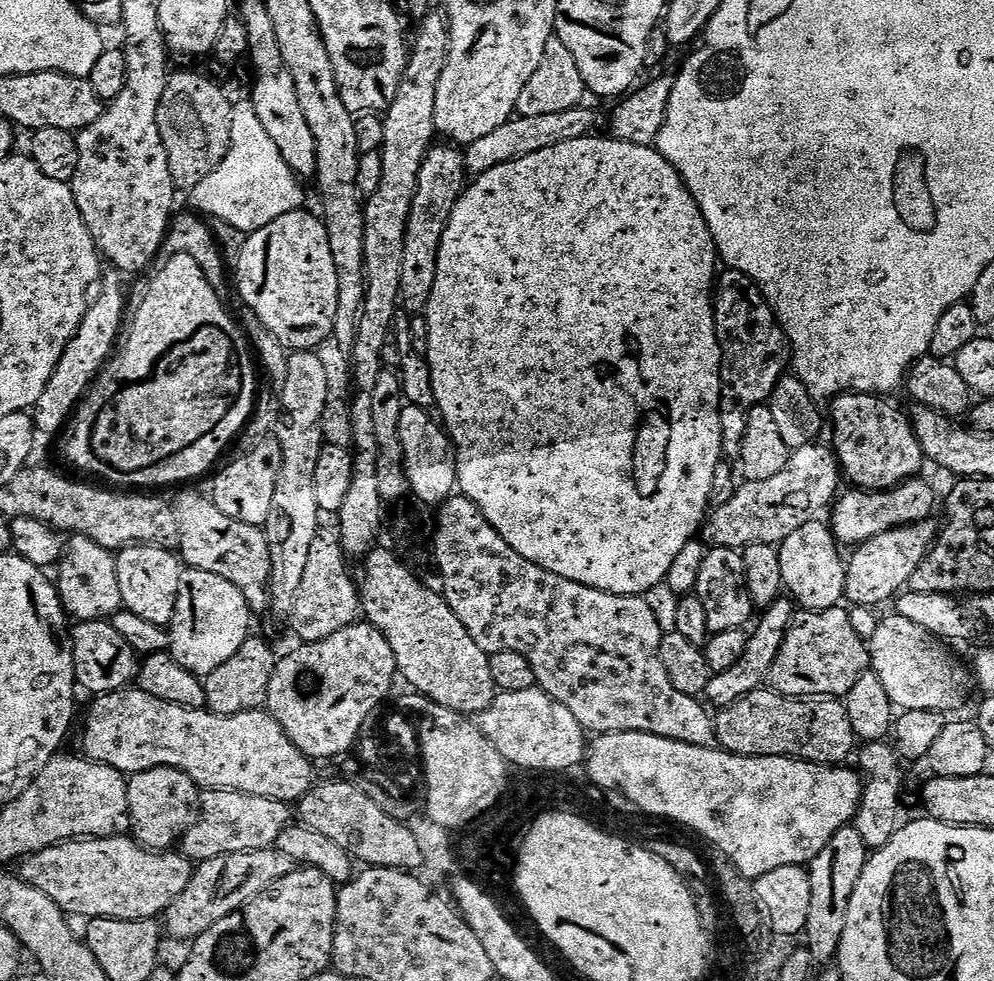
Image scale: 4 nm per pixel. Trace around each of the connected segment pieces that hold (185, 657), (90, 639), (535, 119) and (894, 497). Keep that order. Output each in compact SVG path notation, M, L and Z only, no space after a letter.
M188 568L180 573L180 589L176 599L174 618L167 629L169 634L167 651L181 668L192 673L193 676L197 678L209 676L214 670L218 670L218 666L222 666L224 662L230 662L230 658L234 658L238 650L242 650L242 646L250 638L251 632L248 631L252 628L252 616L254 617L252 605L244 597L244 591L234 586L234 582L218 574L210 574L206 570Z
M107 619L82 620L73 623L70 628L70 647L72 665L76 671L76 683L91 694L118 692L129 687L128 684L138 676L138 653L114 628Z
M587 106L561 110L559 114L517 115L502 126L498 126L498 130L478 138L478 142L467 145L464 152L464 166L473 177L478 177L486 170L492 170L494 166L500 166L502 162L534 154L534 150L546 150L546 146L558 146L574 138L591 136L596 131L596 112Z
M924 478L906 480L895 488L885 488L883 491L851 491L845 491L831 509L833 512L830 527L837 541L845 545L848 543L852 544L851 546L859 546L878 534L886 534L907 524L920 524L929 519L936 508L936 492Z

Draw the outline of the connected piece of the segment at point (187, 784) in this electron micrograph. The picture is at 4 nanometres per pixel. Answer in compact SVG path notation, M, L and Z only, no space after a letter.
M151 768L135 773L128 780L128 801L135 839L153 850L168 850L196 819L202 803L202 789L177 768Z

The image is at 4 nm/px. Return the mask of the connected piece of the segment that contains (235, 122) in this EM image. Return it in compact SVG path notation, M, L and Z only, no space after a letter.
M251 99L236 100L232 110L232 144L226 158L196 188L191 189L191 207L205 217L217 216L243 234L257 232L262 226L282 218L282 214L299 212L305 207L301 177L274 146L266 126L258 122Z

